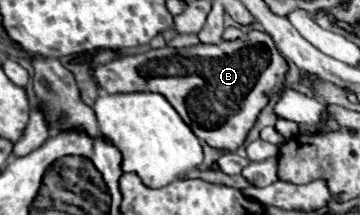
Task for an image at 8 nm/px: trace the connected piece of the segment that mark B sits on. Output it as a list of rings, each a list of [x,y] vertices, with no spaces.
[[[250,30],[236,40],[220,44],[198,44],[188,48],[164,46],[146,54],[122,56],[94,72],[96,82],[108,94],[116,92],[158,92],[162,94],[190,130],[208,146],[238,150],[258,114],[270,100],[270,90],[284,84],[288,62],[276,42],[264,30]]]

